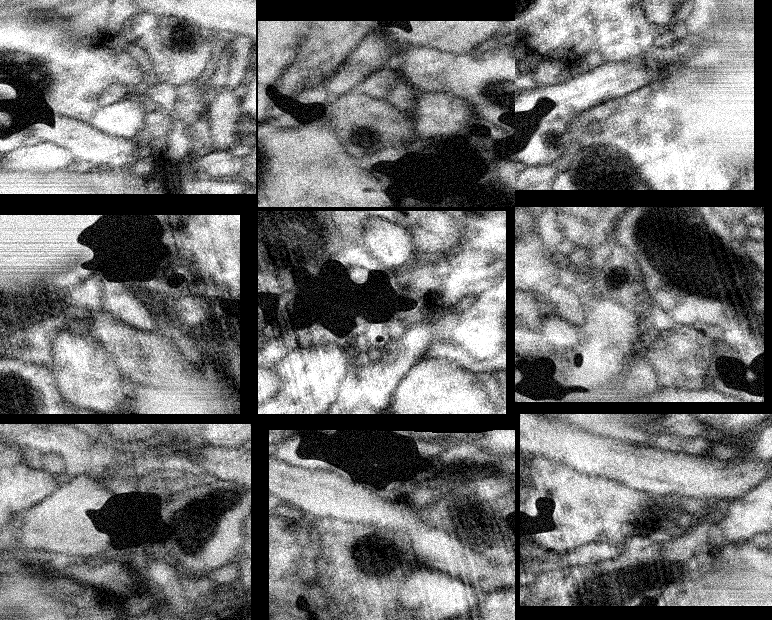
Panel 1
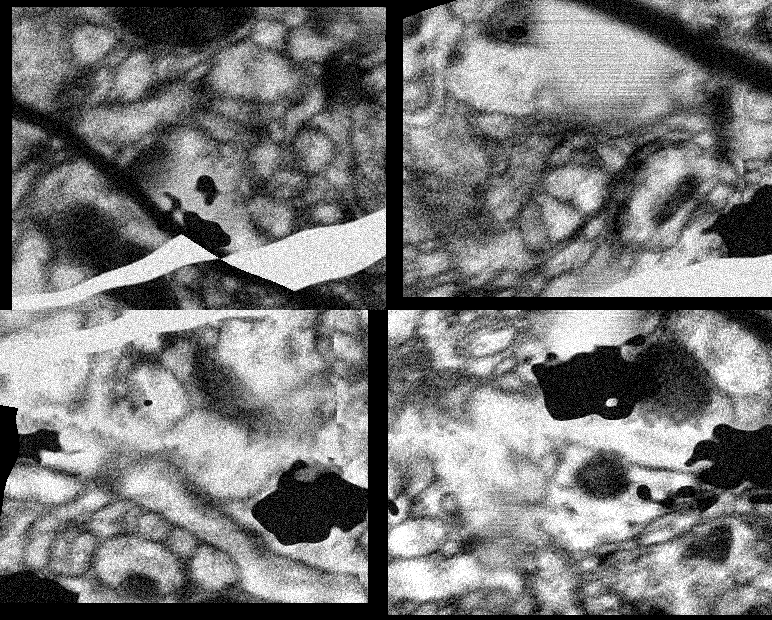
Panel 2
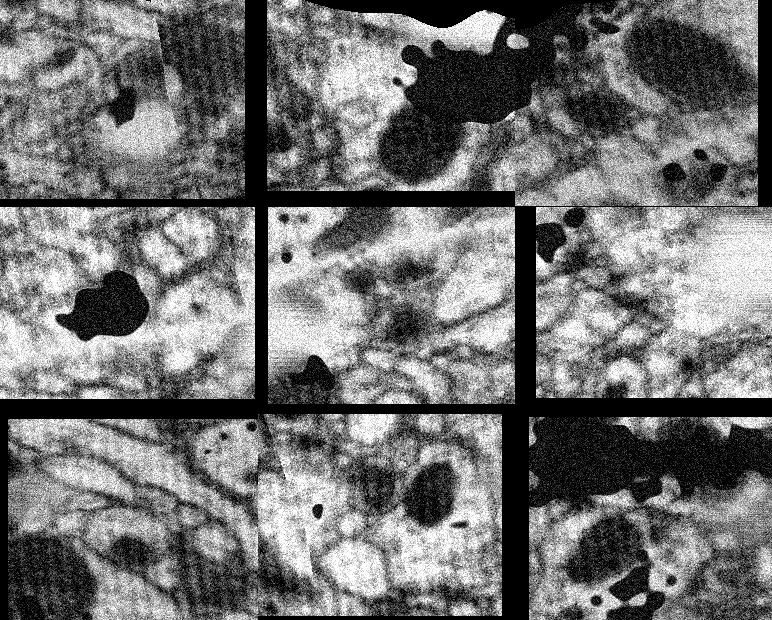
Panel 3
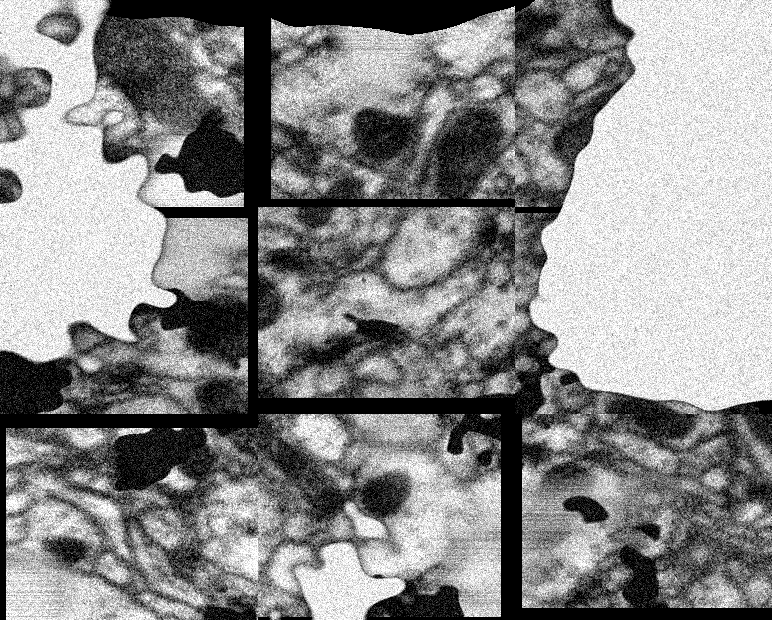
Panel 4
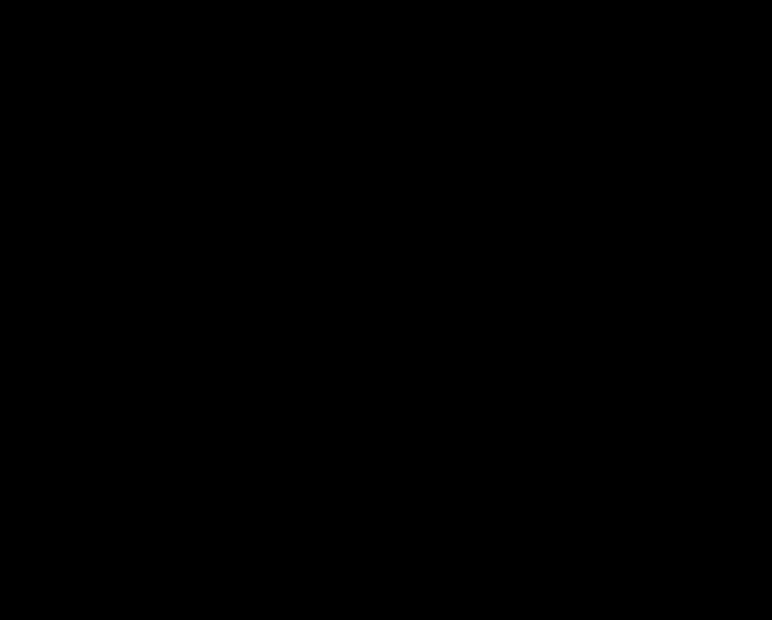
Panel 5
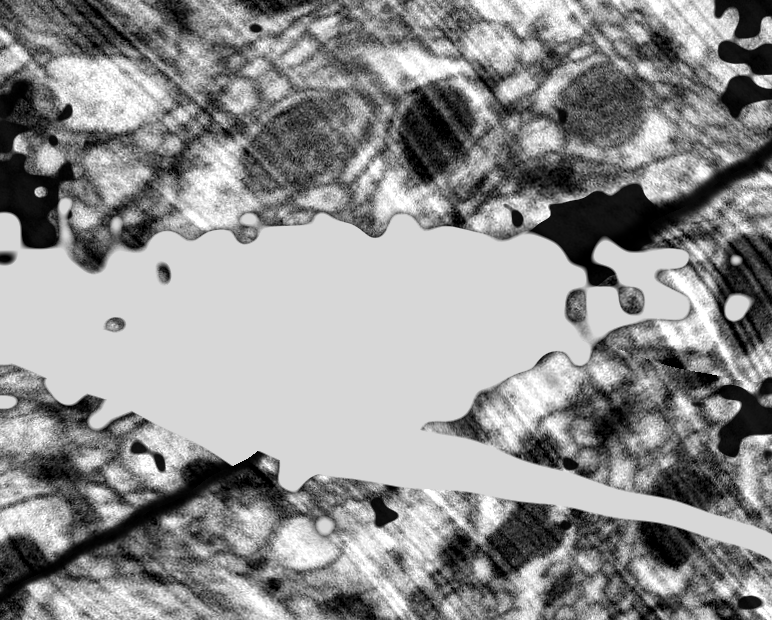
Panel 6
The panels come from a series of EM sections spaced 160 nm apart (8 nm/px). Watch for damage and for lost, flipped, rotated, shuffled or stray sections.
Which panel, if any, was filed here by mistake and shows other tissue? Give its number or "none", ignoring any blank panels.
none

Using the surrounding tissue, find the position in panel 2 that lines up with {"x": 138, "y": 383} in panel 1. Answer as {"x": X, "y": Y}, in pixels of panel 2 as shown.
{"x": 290, "y": 117}

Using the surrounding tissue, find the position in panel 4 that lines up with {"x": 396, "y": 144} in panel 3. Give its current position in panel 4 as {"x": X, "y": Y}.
{"x": 357, "y": 139}

